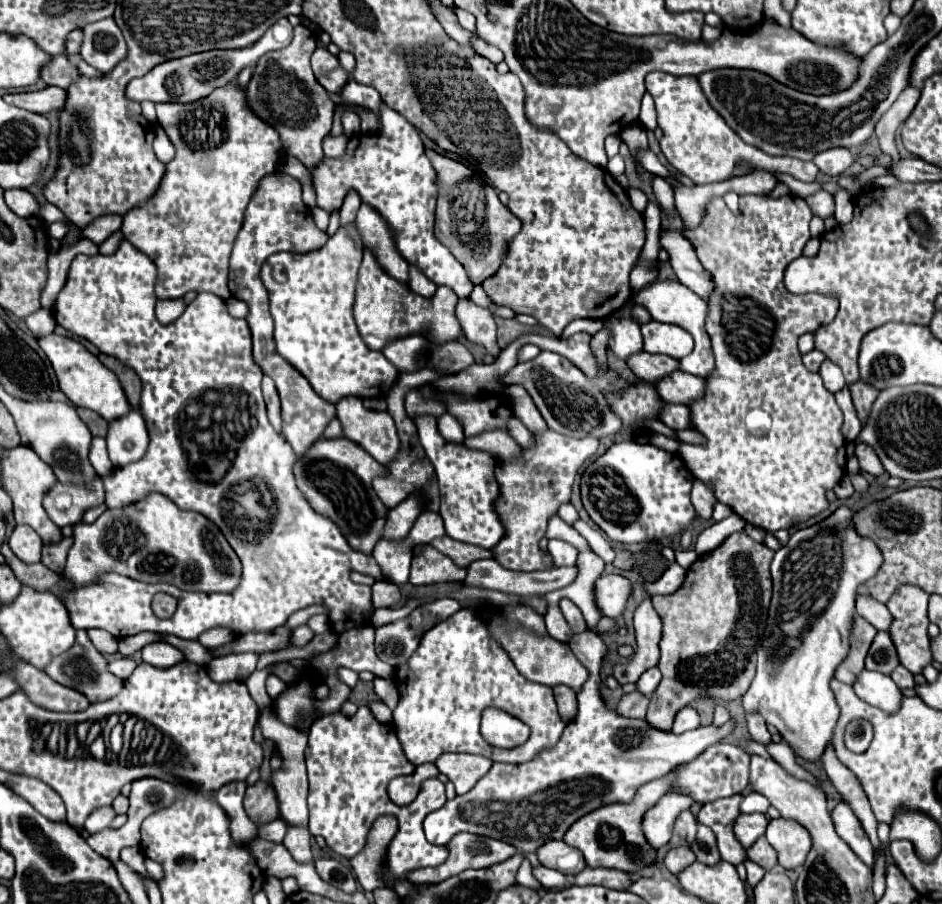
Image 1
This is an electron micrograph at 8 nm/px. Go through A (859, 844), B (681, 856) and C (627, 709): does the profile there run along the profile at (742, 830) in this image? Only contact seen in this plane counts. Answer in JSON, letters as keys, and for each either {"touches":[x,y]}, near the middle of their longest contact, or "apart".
{"A":"apart","B":"apart","C":"apart"}

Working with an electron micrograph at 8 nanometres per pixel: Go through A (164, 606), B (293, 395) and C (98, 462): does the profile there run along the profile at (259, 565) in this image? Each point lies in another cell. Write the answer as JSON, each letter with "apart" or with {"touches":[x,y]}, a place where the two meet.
{"A":{"touches":[169,595]},"B":{"touches":[252,347]},"C":{"touches":[108,472]}}

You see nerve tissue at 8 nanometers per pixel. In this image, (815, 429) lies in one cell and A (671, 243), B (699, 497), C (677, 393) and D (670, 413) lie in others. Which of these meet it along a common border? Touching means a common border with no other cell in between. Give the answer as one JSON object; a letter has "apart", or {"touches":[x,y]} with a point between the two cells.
{"A":{"touches":[699,263]},"B":{"touches":[710,487]},"C":{"touches":[702,392]},"D":{"touches":[689,416]}}

